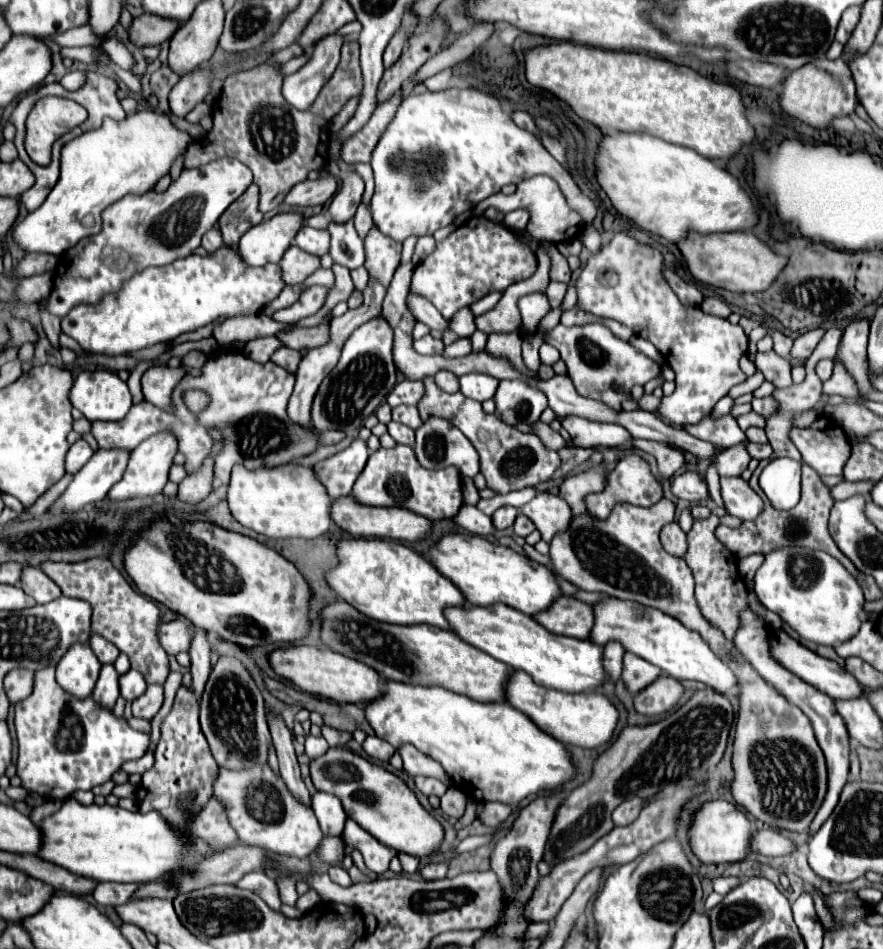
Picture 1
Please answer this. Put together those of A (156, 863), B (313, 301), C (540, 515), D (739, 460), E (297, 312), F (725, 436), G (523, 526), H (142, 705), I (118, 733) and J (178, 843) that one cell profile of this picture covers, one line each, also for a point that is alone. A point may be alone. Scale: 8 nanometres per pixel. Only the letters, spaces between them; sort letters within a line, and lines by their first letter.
A J
B E
C
D
F
G
H
I

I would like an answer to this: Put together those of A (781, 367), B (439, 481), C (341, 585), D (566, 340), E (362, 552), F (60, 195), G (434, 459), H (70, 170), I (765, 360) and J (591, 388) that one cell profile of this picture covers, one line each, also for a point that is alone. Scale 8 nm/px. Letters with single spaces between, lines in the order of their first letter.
A I
B
C E
D J
F H
G

